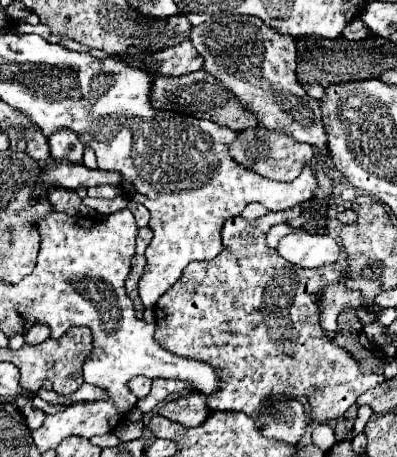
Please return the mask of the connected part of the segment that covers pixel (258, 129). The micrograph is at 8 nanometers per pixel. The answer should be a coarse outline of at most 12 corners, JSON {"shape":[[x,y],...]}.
{"shape":[[265,126],[243,130],[229,154],[243,168],[293,182],[313,164],[315,198],[329,202],[333,182],[309,144]]}

